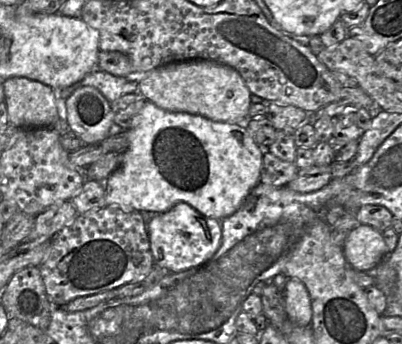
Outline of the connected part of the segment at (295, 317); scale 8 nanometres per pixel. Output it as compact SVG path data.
M289 278L283 296L289 320L296 326L309 326L312 320L312 307L306 286L297 279Z

